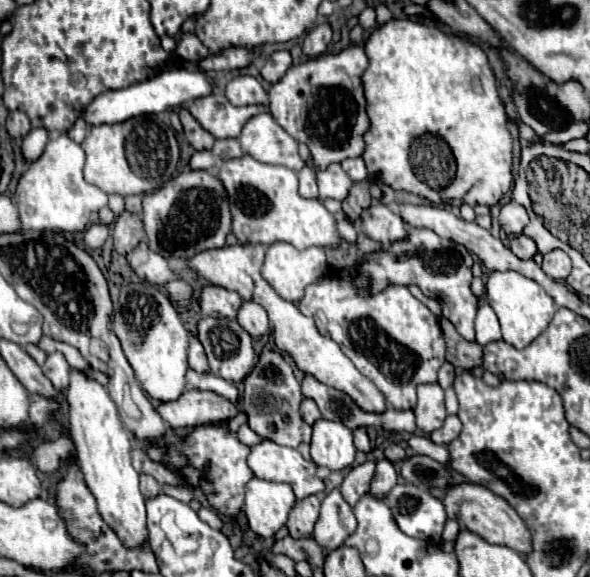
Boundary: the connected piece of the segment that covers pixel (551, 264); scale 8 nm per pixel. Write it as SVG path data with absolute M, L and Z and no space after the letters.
M552 250L548 254L544 254L544 262L542 262L542 270L554 278L554 280L564 280L568 278L570 270L572 270L572 262L568 258L566 252L562 250Z

